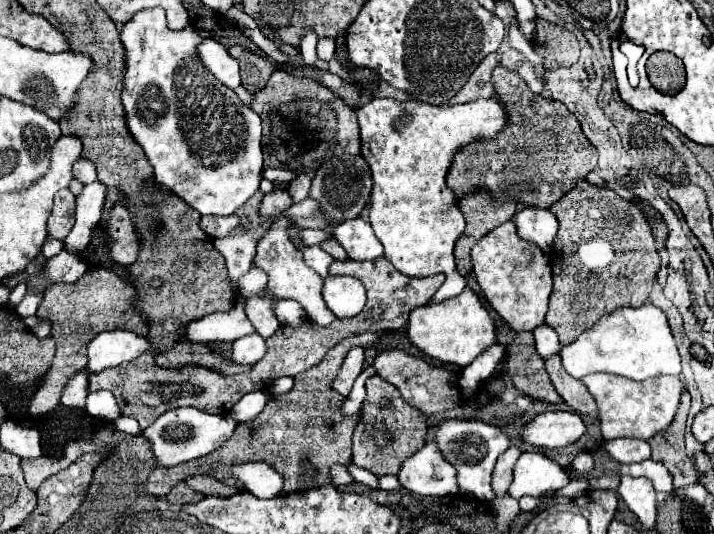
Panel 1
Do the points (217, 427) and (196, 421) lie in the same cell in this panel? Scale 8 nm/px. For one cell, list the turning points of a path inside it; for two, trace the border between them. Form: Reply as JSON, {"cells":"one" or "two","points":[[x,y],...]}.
{"cells":"one","points":[[207,426]]}

